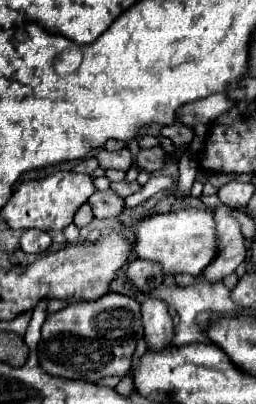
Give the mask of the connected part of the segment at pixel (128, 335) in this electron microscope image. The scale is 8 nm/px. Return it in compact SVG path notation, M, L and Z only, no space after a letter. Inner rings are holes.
M105 294L97 302L75 302L45 318L37 346L39 364L53 376L97 382L105 376L125 376L137 340L143 336L141 306L137 300L121 294Z

